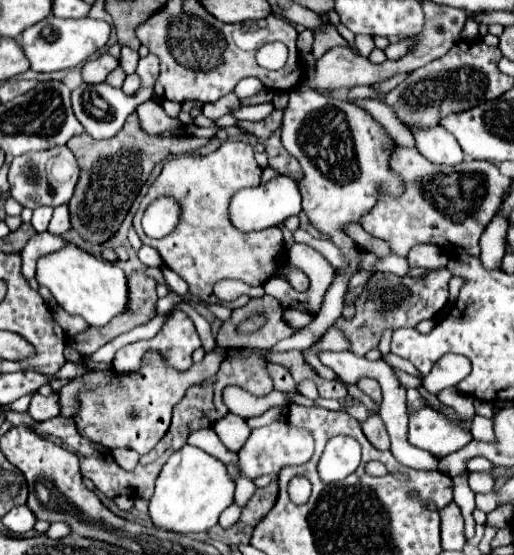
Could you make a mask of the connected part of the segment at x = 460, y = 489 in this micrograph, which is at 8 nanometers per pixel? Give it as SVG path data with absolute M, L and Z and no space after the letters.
M461 472L453 478L453 492L455 492L455 504L461 508L465 518L465 538L473 538L475 534L475 520L473 520L473 508L475 508L475 494L467 484L467 472Z

